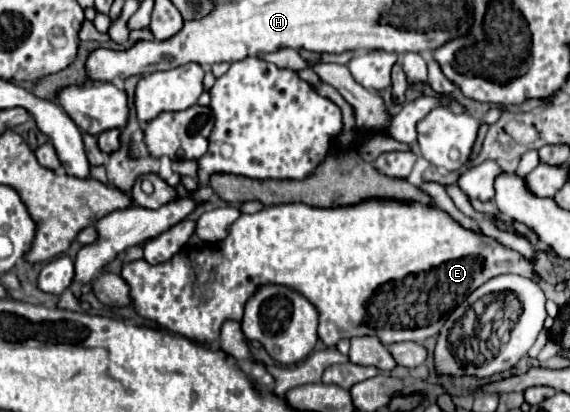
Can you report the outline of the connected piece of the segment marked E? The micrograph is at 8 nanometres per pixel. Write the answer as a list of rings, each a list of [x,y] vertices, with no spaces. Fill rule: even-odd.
[[[369,199],[359,205],[333,209],[317,209],[303,203],[265,207],[253,215],[241,215],[229,227],[227,239],[223,241],[205,243],[203,247],[185,245],[169,261],[157,265],[149,265],[145,259],[127,263],[123,265],[121,277],[129,285],[131,305],[141,317],[199,343],[217,341],[221,323],[227,319],[241,321],[243,307],[257,287],[265,283],[285,285],[315,305],[321,323],[321,341],[335,347],[339,339],[357,335],[373,335],[383,345],[399,341],[423,343],[427,337],[439,333],[445,321],[445,299],[465,299],[479,285],[501,273],[517,273],[535,279],[533,265],[523,259],[523,255],[501,247],[487,235],[463,229],[439,207]],[[245,243],[247,249],[255,253],[241,253]]]

